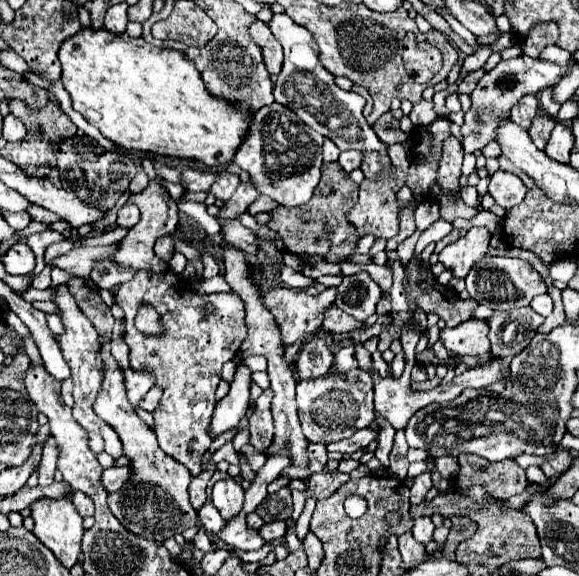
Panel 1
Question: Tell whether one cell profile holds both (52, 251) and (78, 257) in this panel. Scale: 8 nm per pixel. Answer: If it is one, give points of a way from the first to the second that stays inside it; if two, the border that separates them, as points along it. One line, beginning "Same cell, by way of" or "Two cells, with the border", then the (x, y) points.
Two cells, with the border (53, 266), (53, 262), (58, 257), (60, 257), (60, 255), (65, 255), (66, 253), (69, 253), (73, 249), (74, 245)

